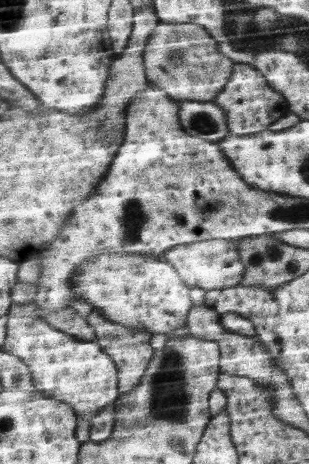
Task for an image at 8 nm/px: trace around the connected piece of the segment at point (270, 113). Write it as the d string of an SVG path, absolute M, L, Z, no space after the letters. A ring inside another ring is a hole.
M237 63L232 80L214 102L228 111L230 131L234 135L248 136L269 131L274 122L281 121L291 112L286 95L270 85L269 79L258 67L244 63Z

